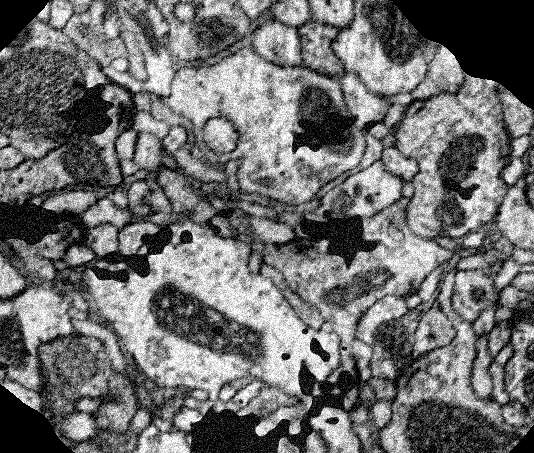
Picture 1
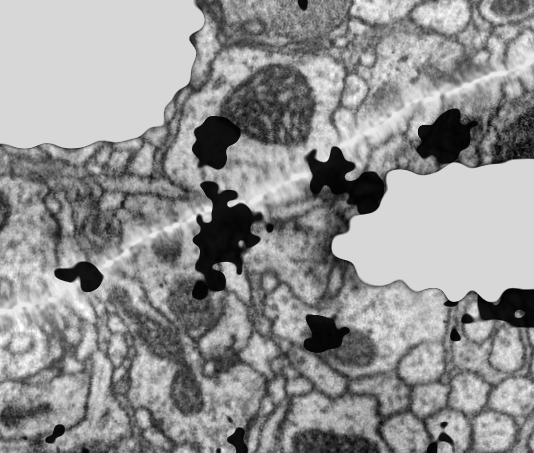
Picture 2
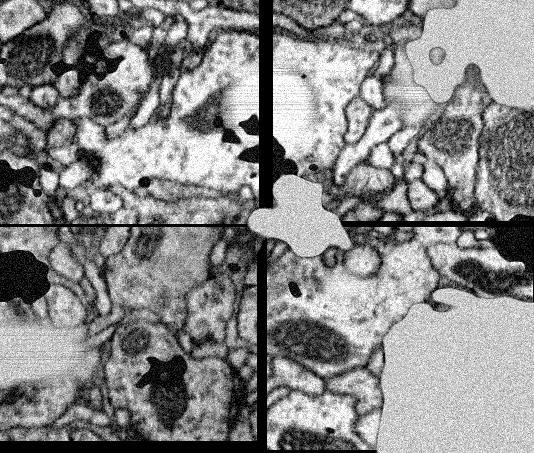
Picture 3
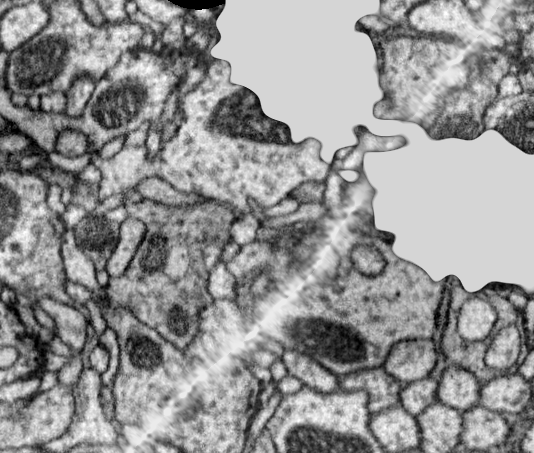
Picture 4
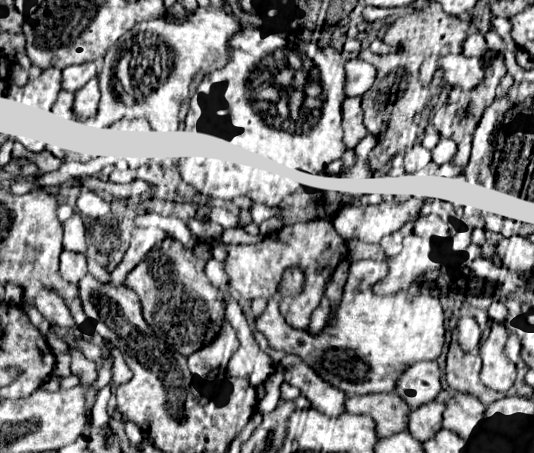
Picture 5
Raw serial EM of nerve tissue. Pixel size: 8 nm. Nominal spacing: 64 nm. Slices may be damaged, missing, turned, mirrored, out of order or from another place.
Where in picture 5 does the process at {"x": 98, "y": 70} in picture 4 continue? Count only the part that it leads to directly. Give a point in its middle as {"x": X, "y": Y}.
{"x": 84, "y": 16}

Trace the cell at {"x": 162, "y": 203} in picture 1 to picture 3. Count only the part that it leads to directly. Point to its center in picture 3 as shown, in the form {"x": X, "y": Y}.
{"x": 380, "y": 157}

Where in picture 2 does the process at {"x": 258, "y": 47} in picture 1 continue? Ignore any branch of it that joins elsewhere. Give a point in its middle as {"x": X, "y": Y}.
{"x": 424, "y": 364}

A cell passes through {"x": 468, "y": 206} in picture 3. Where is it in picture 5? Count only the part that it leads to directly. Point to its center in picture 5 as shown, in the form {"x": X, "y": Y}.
{"x": 462, "y": 111}

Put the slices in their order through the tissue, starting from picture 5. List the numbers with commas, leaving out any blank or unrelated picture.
5, 2, 4, 3, 1

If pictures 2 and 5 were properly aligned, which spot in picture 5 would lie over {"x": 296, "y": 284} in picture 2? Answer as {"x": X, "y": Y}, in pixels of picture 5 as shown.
{"x": 285, "y": 302}

